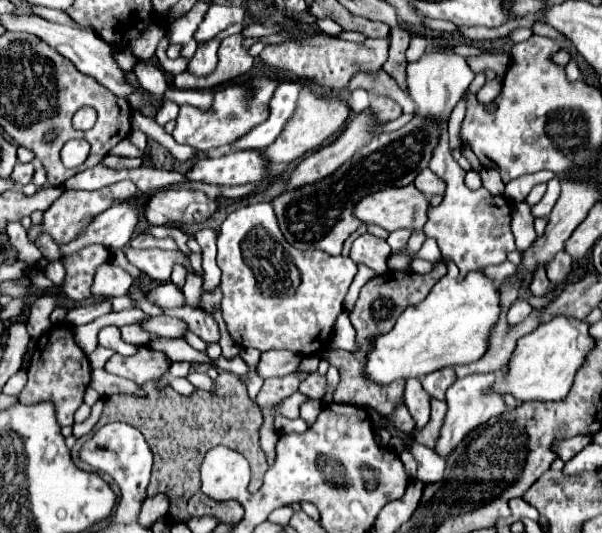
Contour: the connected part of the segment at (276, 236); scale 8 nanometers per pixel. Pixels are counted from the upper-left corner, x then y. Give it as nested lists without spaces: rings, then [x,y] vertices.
[[[271,203],[241,207],[223,221],[217,265],[223,271],[221,311],[231,339],[239,347],[287,349],[301,357],[311,357],[329,345],[333,325],[343,313],[343,299],[357,273],[349,257],[291,247],[279,231]]]

